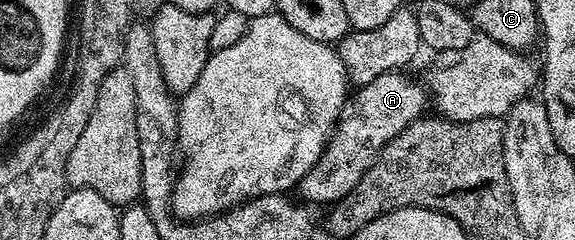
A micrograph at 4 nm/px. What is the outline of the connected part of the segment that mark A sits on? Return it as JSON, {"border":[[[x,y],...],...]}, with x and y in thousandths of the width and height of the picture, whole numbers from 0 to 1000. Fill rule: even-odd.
{"border":[[[697,292],[659,308],[652,342],[626,354],[602,413],[593,475],[586,488],[586,517],[579,529],[579,563],[565,596],[555,675],[541,692],[537,721],[515,775],[515,813],[532,854],[577,858],[595,833],[624,758],[624,742],[631,742],[631,725],[670,621],[673,592],[708,542],[711,517],[734,496],[737,467],[732,463],[739,433],[743,450],[741,354],[723,350],[715,321],[704,313],[711,308]]]}

